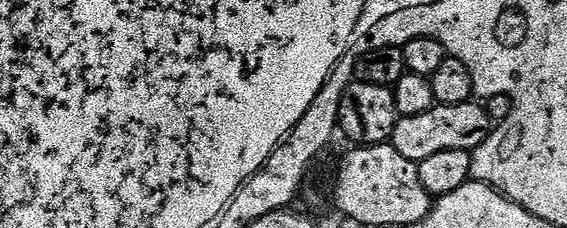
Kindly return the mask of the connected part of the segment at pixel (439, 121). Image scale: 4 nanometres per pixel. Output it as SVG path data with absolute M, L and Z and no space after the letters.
M471 100L455 106L439 106L435 104L428 112L420 112L420 116L399 117L392 145L404 160L423 162L436 152L452 152L468 150L473 152L477 146L484 144L494 130L496 123L481 101Z

